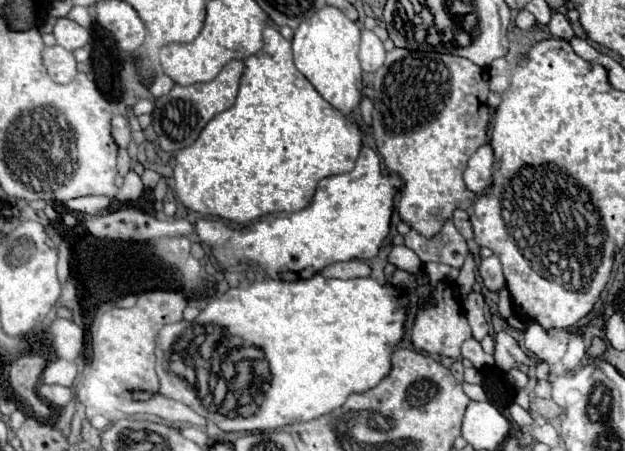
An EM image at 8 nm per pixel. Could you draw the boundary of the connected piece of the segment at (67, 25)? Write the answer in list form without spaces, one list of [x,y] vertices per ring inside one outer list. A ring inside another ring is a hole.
[[[60,18],[54,26],[54,36],[56,36],[56,44],[60,44],[62,48],[74,52],[76,48],[82,48],[90,42],[90,32],[86,28],[82,28],[80,24]]]

